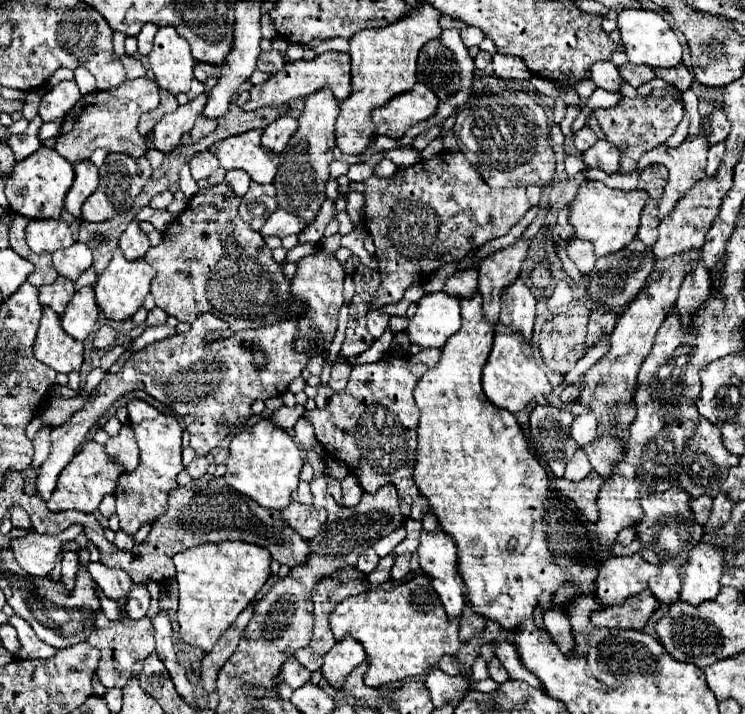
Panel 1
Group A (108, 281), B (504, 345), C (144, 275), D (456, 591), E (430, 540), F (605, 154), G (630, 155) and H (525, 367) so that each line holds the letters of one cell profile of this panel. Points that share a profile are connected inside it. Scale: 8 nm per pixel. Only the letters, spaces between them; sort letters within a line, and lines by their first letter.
A C
B H
D E
F
G

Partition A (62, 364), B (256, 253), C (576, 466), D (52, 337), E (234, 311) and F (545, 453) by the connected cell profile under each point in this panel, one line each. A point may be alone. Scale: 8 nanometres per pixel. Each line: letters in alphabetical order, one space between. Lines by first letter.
A D
B E
C
F

